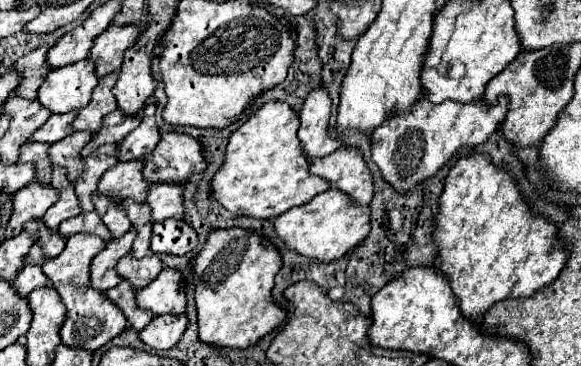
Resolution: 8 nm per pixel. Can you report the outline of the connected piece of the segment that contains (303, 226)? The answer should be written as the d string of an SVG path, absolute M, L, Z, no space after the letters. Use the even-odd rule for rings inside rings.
M331 187L329 191L313 197L307 205L299 209L289 209L279 219L275 219L275 231L285 241L285 245L299 255L319 259L319 261L335 261L355 249L371 229L371 209L355 205L347 193Z

